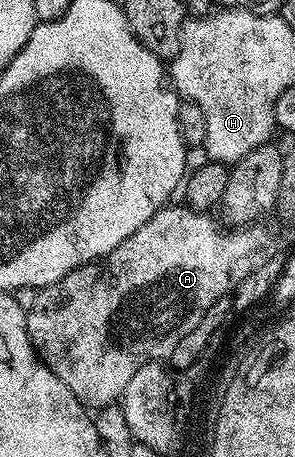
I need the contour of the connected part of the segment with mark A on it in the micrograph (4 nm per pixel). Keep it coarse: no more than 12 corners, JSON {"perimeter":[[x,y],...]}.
{"perimeter":[[164,206],[42,287],[39,360],[122,399],[226,299],[232,243]]}

